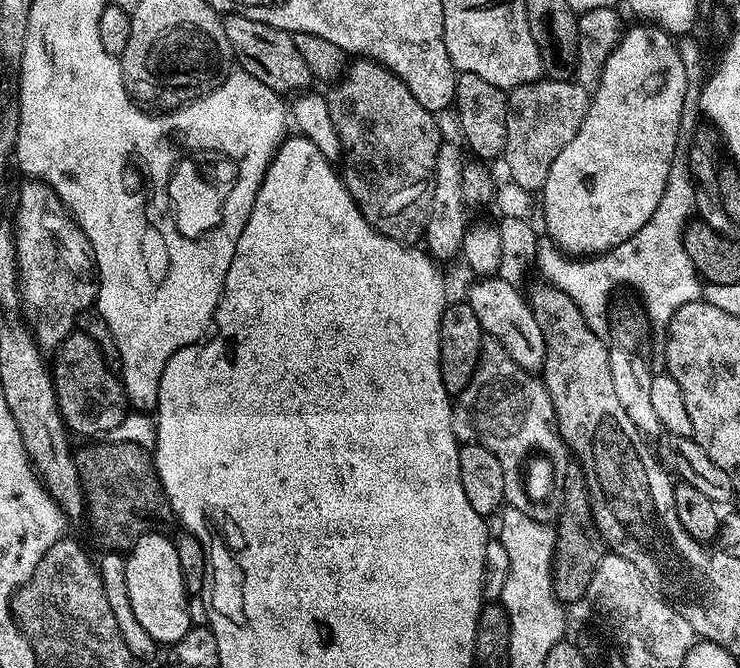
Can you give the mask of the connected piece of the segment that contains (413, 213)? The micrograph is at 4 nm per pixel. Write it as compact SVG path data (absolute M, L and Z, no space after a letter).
M367 58L353 59L345 67L340 79L335 81L329 88L332 89L326 92L326 99L330 106L330 118L334 118L334 130L338 130L338 138L342 138L342 146L344 147L344 160L346 163L343 165L342 175L344 183L347 184L350 194L358 206L358 210L362 210L366 222L370 222L370 226L374 226L374 230L386 234L386 238L394 238L394 242L399 244L419 245L424 239L424 227L428 221L428 207L432 201L432 183L436 177L436 163L442 155L442 148L440 148L440 124L436 121L439 119L433 112L426 110L426 106L419 104L418 98L414 98L414 94L410 94L406 82L402 82L402 78L395 76L386 65L379 64L376 60Z

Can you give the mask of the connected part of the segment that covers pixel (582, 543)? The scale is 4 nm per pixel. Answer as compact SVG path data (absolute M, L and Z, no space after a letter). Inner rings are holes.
M580 462L569 463L566 470L566 478L562 481L562 492L564 488L564 509L560 512L560 521L555 521L556 529L556 554L552 564L552 585L556 590L556 596L565 605L571 606L575 600L585 599L590 578L594 578L594 570L598 566L600 557L605 555L606 545L602 535L602 528L599 523L592 521L592 500L593 497L585 489L583 481L583 466Z

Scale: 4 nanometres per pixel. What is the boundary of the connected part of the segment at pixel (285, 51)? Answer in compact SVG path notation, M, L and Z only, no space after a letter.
M237 12L227 13L223 21L235 63L243 71L254 74L262 86L270 86L270 90L281 94L296 94L300 92L299 88L307 89L307 84L313 83L313 74L306 62L302 62L302 54L298 54L298 46L294 46L292 33L266 26L266 22L254 22L254 18L240 16Z

